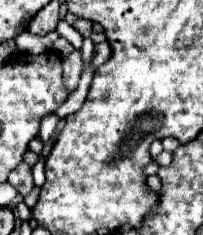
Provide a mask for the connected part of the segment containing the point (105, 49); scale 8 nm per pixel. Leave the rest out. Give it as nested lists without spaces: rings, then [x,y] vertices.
[[[107,41],[95,45],[95,55],[93,55],[93,65],[95,67],[101,67],[109,57],[111,57],[111,45]]]

